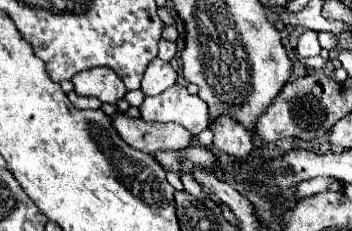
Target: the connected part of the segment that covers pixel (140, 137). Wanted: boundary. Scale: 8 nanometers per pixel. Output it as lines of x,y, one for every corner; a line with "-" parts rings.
111,114
117,134
135,150
155,154
157,150
181,150
191,144
191,134
179,124
147,122
143,118
131,118
127,114

